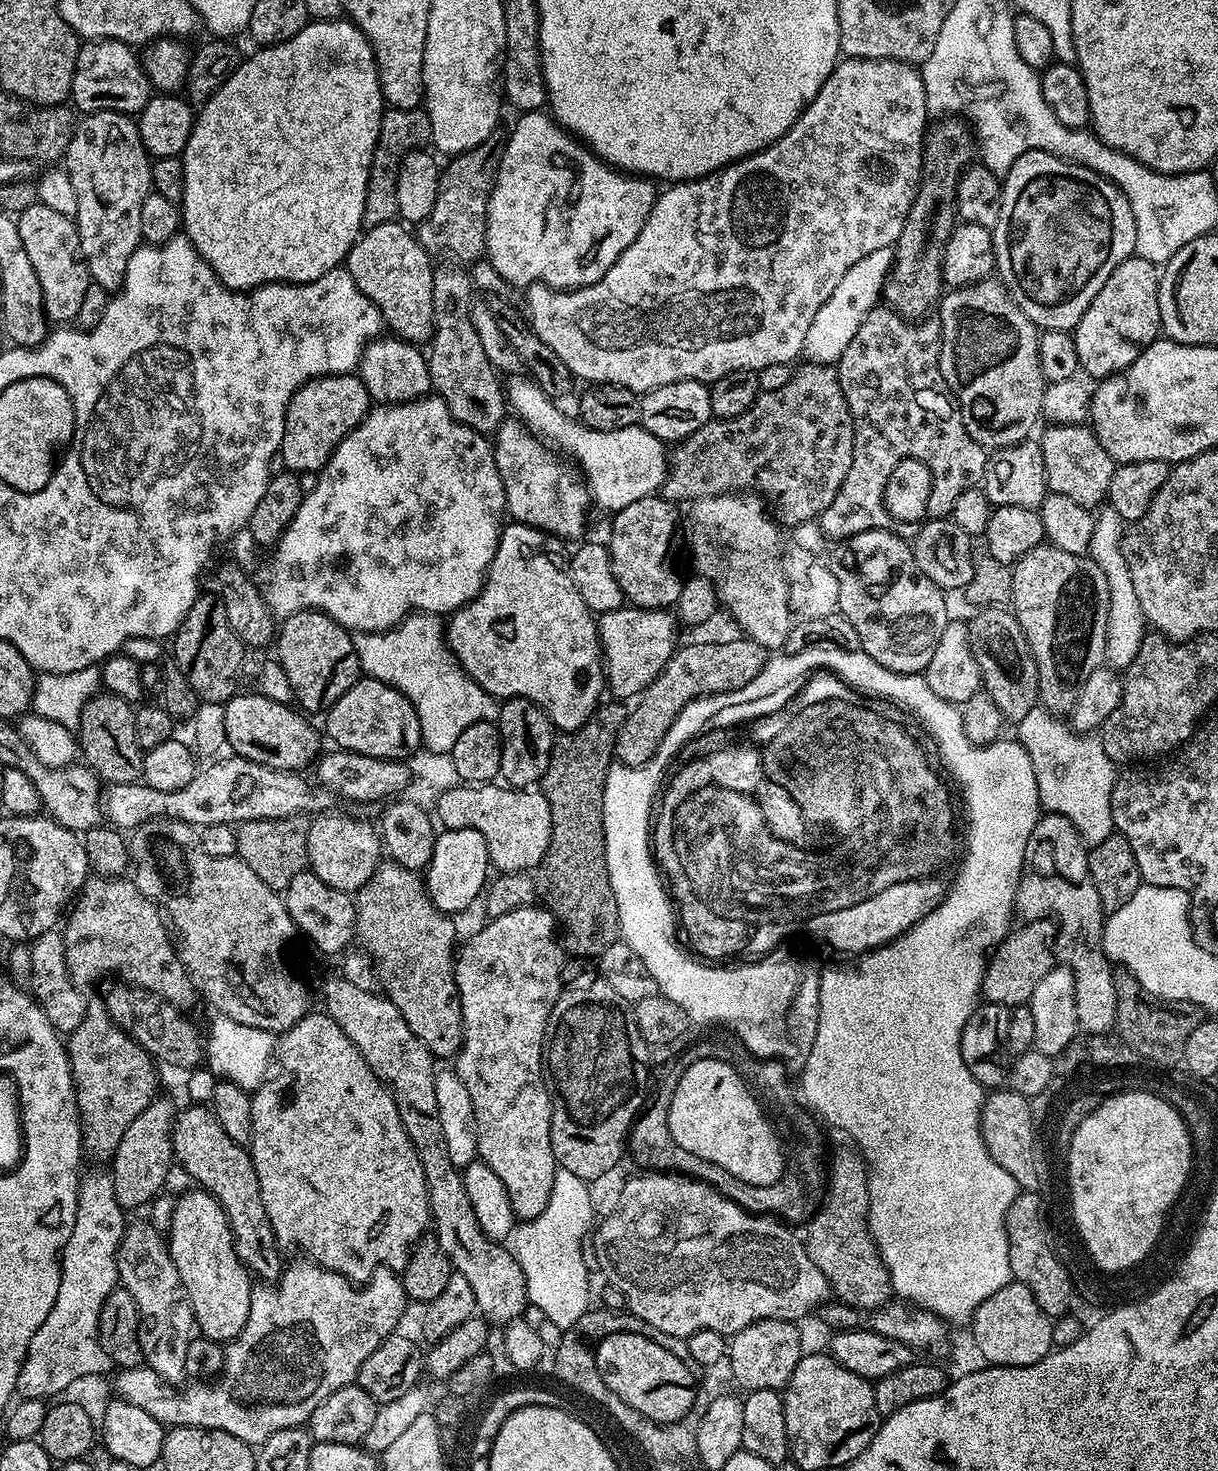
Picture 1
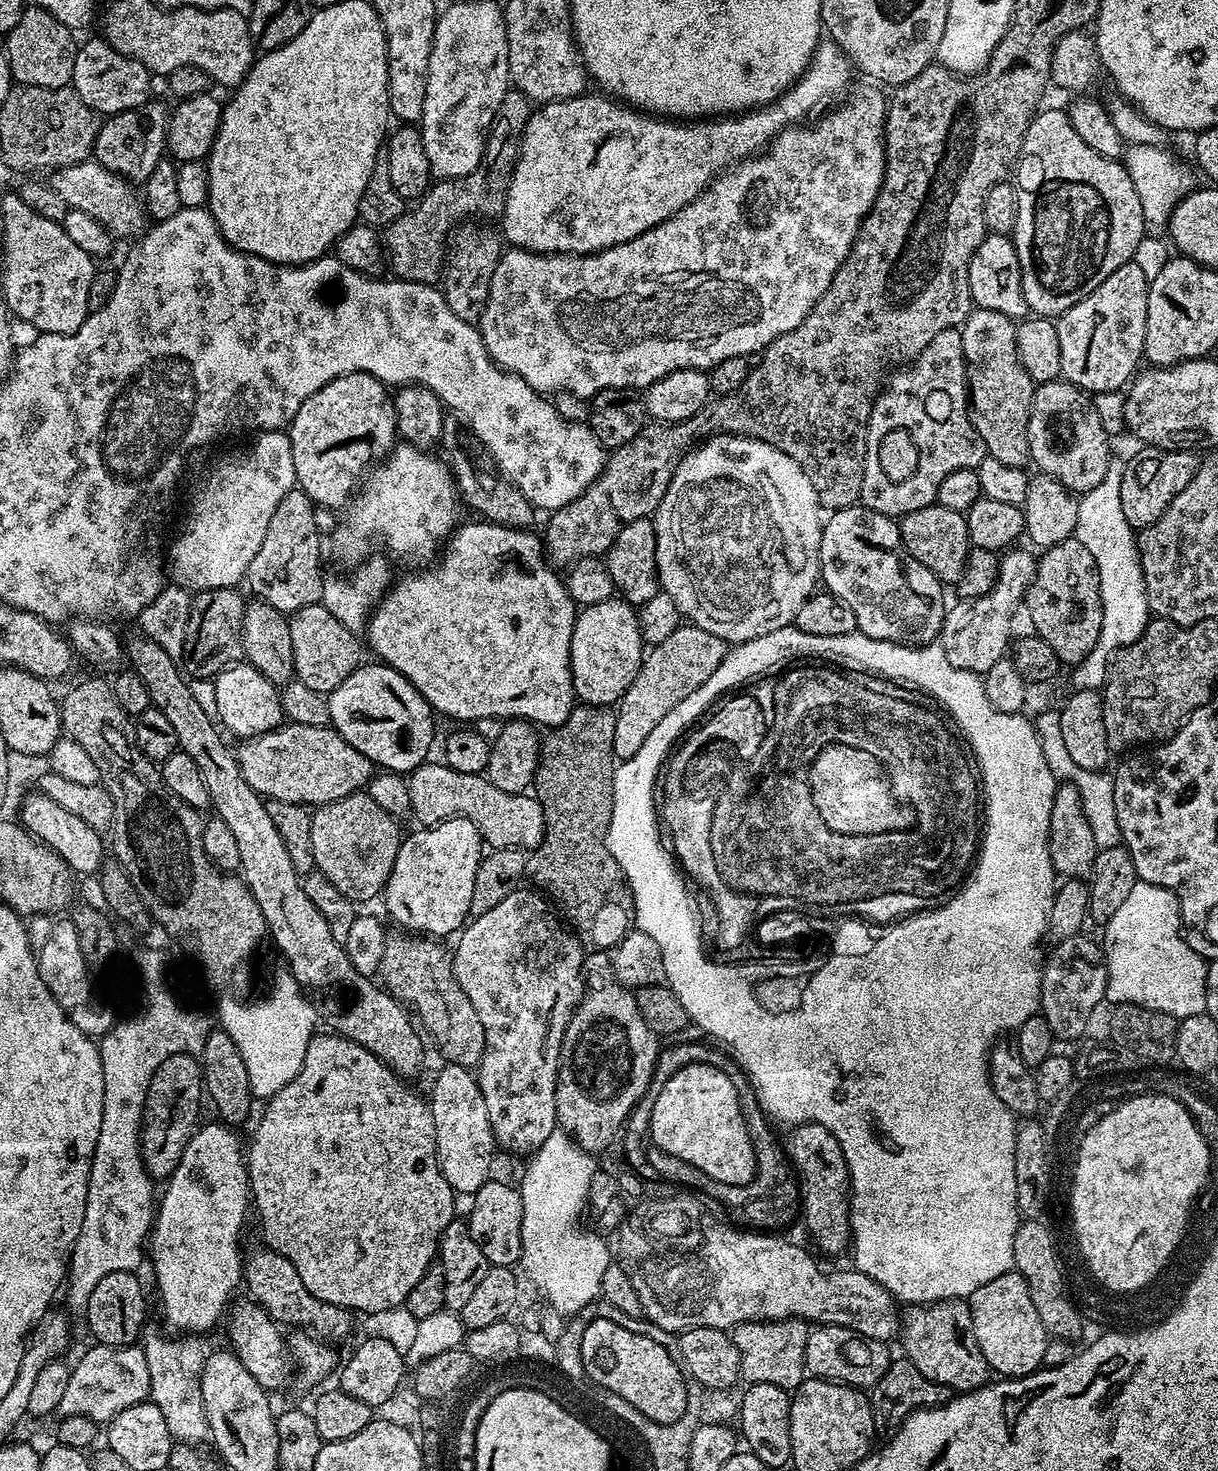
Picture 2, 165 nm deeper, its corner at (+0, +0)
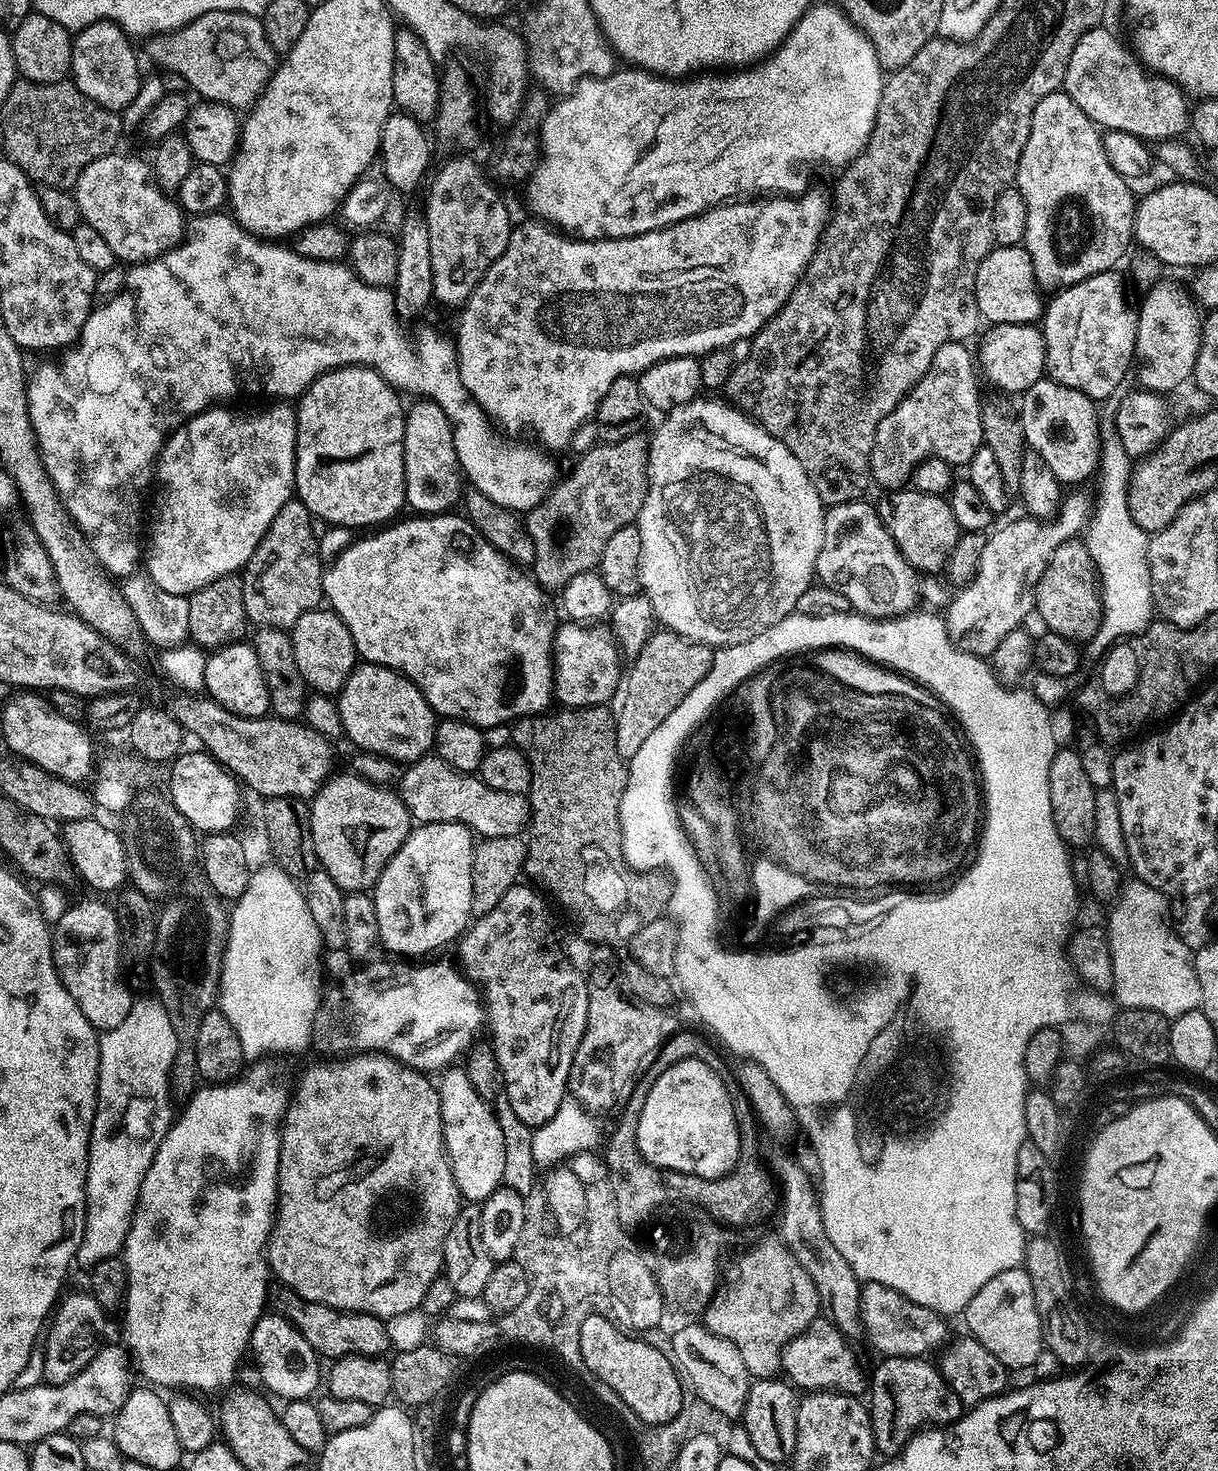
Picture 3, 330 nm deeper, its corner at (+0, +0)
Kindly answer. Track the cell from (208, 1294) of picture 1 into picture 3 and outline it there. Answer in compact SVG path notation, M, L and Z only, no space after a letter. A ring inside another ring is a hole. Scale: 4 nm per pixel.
M265 1314L254 1326L250 1356L256 1359L256 1368L260 1371L260 1380L276 1396L281 1396L281 1401L307 1400L312 1391L322 1384L322 1368L320 1372L321 1357L302 1338L299 1330L288 1321L283 1314L271 1316Z

